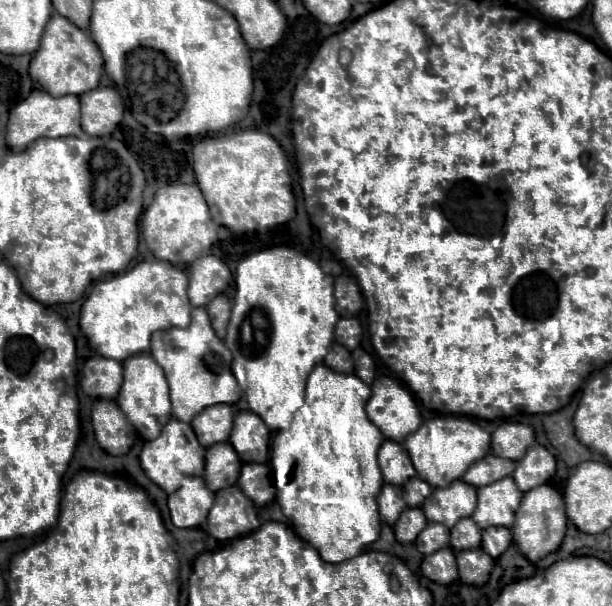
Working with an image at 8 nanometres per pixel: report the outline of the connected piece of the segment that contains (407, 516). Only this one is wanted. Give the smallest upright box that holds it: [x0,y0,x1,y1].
[393,508,427,544]

